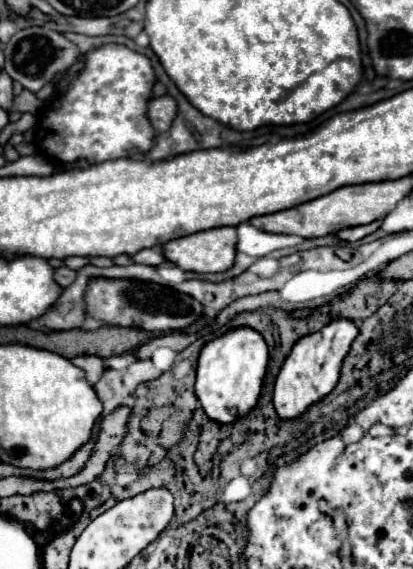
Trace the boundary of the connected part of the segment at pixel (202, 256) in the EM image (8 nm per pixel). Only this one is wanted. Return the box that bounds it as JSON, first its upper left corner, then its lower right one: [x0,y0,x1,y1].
[162,227,236,273]

